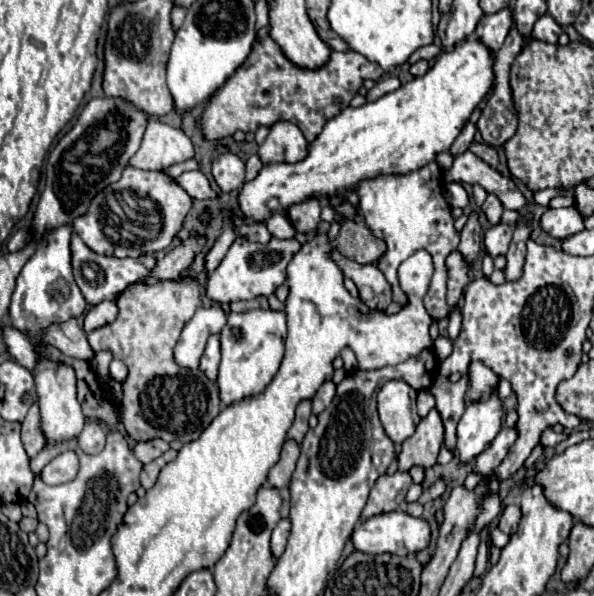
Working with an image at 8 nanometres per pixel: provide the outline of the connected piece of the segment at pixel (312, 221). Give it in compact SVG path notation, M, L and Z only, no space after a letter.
M310 198L302 204L292 206L288 210L288 218L290 218L292 226L296 228L296 232L306 234L306 232L316 230L318 224L320 224L320 204L318 204L318 200Z

